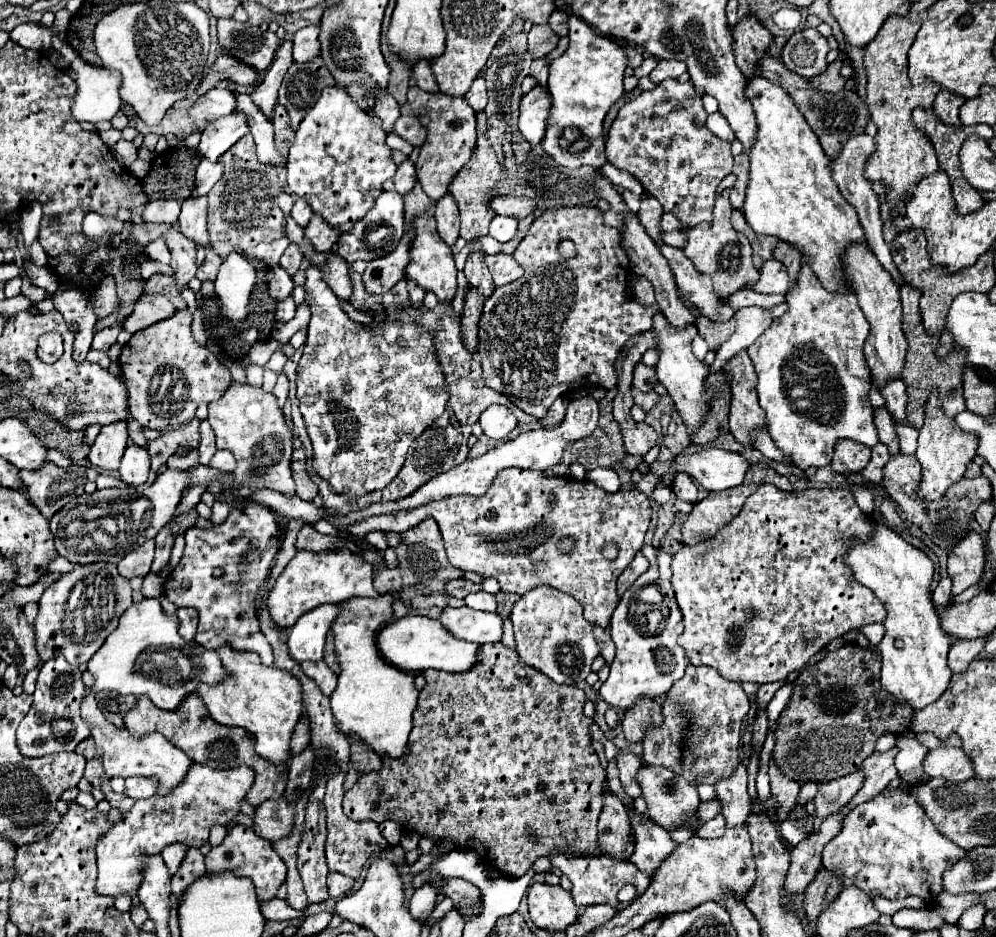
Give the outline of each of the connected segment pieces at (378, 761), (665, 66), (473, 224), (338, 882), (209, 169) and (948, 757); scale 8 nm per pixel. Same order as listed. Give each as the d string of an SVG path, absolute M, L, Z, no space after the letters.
M348 738L348 742L350 742L350 750L352 750L352 760L354 760L356 768L360 770L360 774L378 770L382 766L382 758L374 750L370 750L360 738Z
M660 60L658 66L650 72L650 80L654 84L664 82L666 78L680 78L686 72L686 64L680 60Z
M484 112L476 113L476 131L477 140L476 154L468 160L468 164L452 178L448 190L452 192L452 196L458 202L458 210L460 210L460 236L464 240L477 240L488 235L490 220L494 214L490 214L490 198L488 198L488 190L502 178L502 168L498 164L496 154L492 152L490 143L488 142L487 122Z
M338 872L328 874L328 894L330 898L342 898L346 892L350 892L354 886L354 880L350 876L342 876Z
M200 160L196 170L196 192L200 196L206 196L210 188L220 180L220 176L222 176L222 166L218 162Z
M936 748L930 750L922 762L928 778L946 778L950 782L964 782L974 776L974 768L962 748Z

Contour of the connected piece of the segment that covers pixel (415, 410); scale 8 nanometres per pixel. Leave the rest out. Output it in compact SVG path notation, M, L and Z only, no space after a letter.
M308 262L304 274L306 304L310 306L312 318L298 364L296 398L300 402L300 412L306 420L306 430L314 448L314 470L330 482L334 492L362 496L372 490L382 490L402 468L410 442L444 412L448 402L444 374L434 358L432 334L414 322L390 322L386 326L376 324L374 328L366 330L362 324L356 324L346 316L338 304L338 298L324 282L322 270L314 262Z

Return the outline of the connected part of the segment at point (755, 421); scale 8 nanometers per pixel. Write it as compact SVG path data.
M740 350L732 356L722 372L730 382L732 404L730 404L730 432L740 444L750 444L750 430L754 426L766 426L762 408L756 398L756 374L748 358L748 350Z

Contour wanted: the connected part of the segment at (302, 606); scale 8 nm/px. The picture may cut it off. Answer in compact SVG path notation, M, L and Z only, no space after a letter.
M298 550L288 562L284 572L278 576L270 596L270 616L278 626L290 628L308 610L326 602L346 602L350 598L378 598L380 594L372 586L372 564L350 550Z

